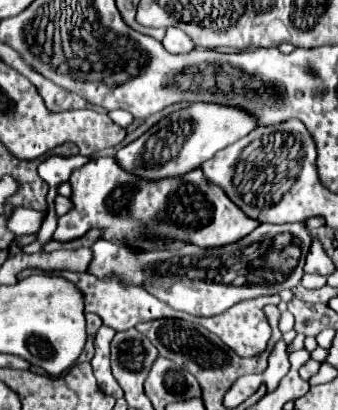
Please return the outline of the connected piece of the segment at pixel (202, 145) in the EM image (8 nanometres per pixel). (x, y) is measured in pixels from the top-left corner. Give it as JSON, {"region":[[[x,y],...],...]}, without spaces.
{"region":[[[193,103],[161,119],[139,139],[121,147],[115,159],[123,171],[147,181],[181,177],[201,167],[217,151],[235,143],[237,139],[247,135],[251,129],[255,129],[255,119],[251,119],[251,115],[247,115],[241,109],[223,107],[215,103]]]}

